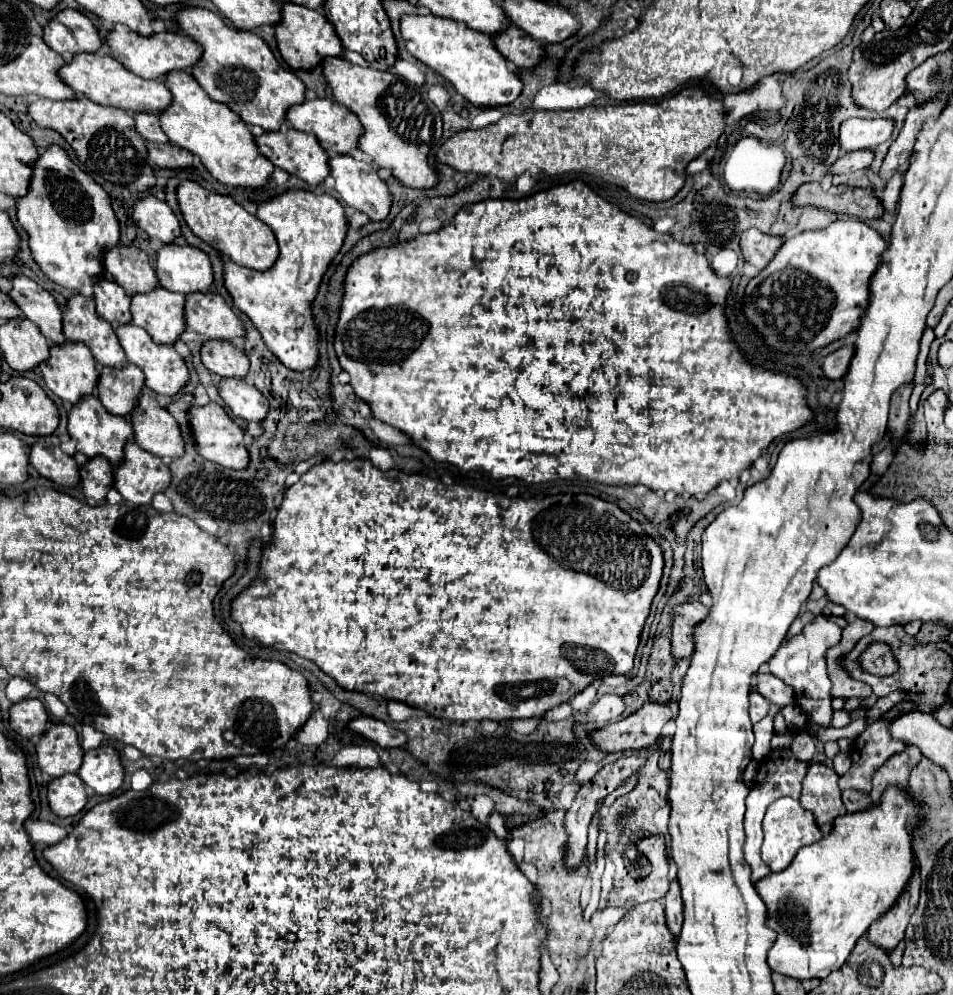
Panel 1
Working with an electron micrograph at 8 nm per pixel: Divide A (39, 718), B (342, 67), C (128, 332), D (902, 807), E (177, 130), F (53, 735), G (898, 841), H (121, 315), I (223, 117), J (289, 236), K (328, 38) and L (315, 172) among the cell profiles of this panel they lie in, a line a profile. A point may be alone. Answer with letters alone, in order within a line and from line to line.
A
B
C
D G
E I
F
H
J
K
L

